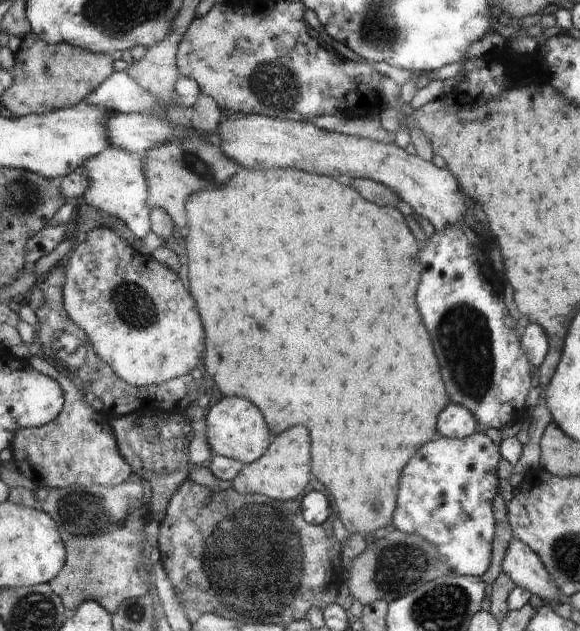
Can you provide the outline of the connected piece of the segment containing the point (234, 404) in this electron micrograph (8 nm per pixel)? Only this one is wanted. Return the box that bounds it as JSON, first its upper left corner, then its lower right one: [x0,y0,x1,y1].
[203,397,272,463]

